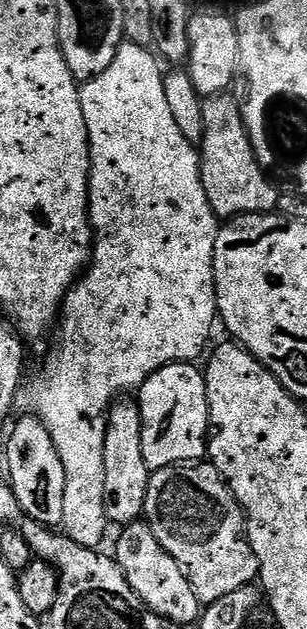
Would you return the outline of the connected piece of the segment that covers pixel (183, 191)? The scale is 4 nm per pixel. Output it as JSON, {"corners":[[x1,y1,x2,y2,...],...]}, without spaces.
{"corners":[[122,43,115,59,111,59,111,67,107,67,103,75,95,75,80,86,81,106,83,115,87,119,89,136,89,224,92,225,95,234,93,255,83,276,61,302,59,320,55,325,57,342,45,357,46,373,33,385,33,405,37,408,34,409,36,416,40,417,46,431,51,435,55,443,55,451,59,451,59,459,63,463,65,472,63,519,60,528,65,536,88,549,97,549,100,546,99,543,104,539,105,528,107,528,103,511,103,439,110,405,126,391,140,390,141,384,155,371,173,365,176,361,196,362,198,360,196,357,201,352,202,354,206,352,205,344,213,333,213,324,216,326,219,321,217,292,213,278,213,256,219,219,211,211,211,203,207,203,207,191,203,191,201,155,198,146,189,141,183,135,183,131,179,131,175,118,171,116,171,107,167,104,166,93,163,92,165,73,160,64,162,65,162,62,149,49]]}

